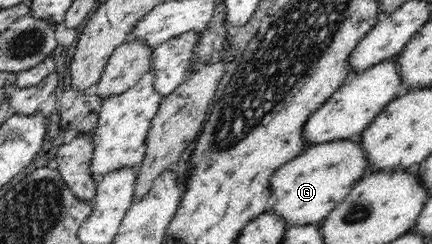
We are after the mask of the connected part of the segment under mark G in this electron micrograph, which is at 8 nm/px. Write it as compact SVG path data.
M359 137L332 140L322 144L307 144L302 154L283 164L270 179L270 209L281 216L288 226L320 223L368 173L368 159Z

